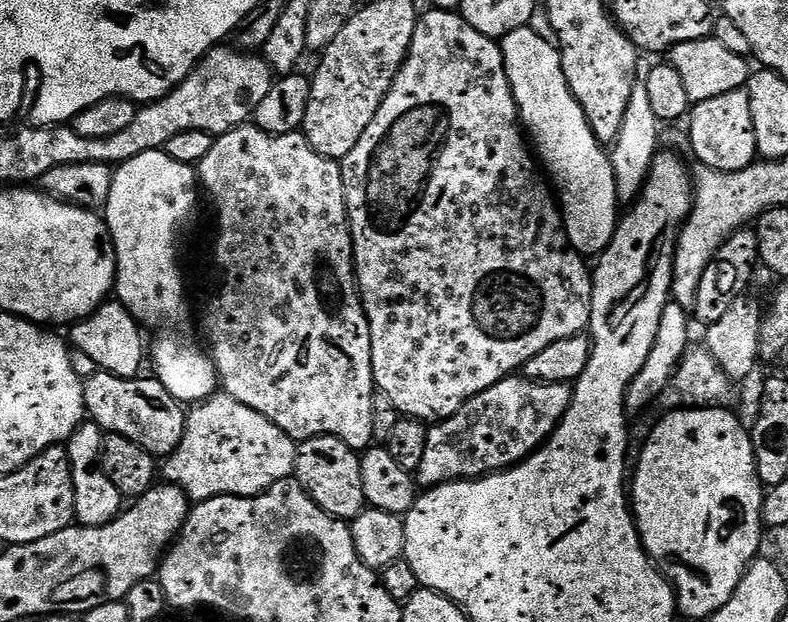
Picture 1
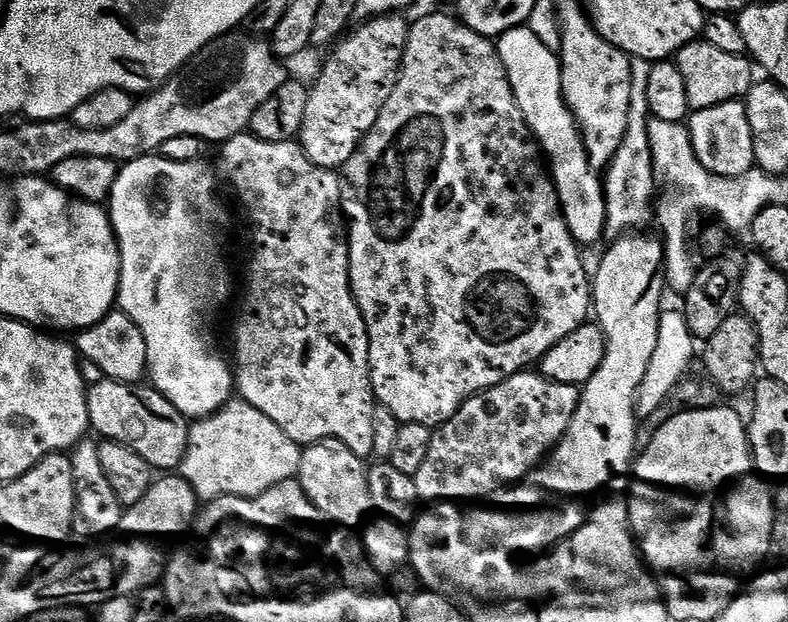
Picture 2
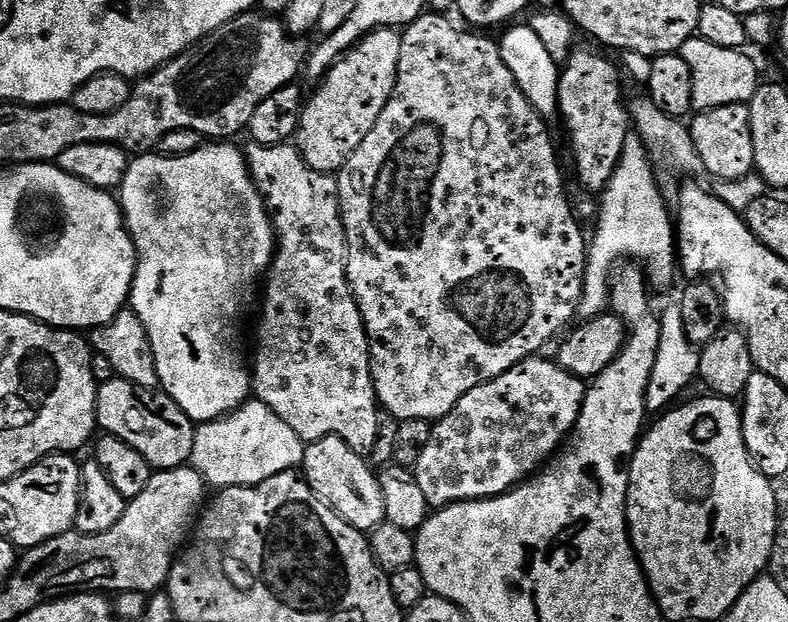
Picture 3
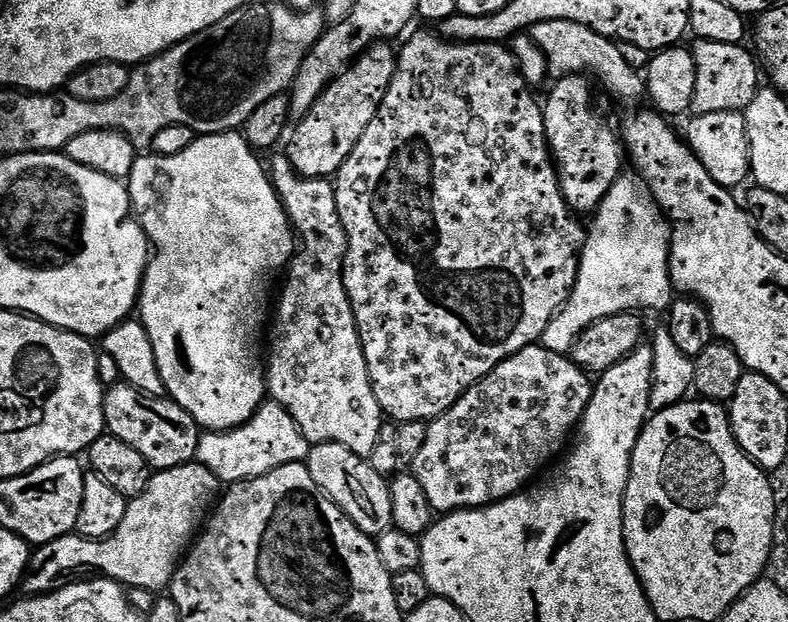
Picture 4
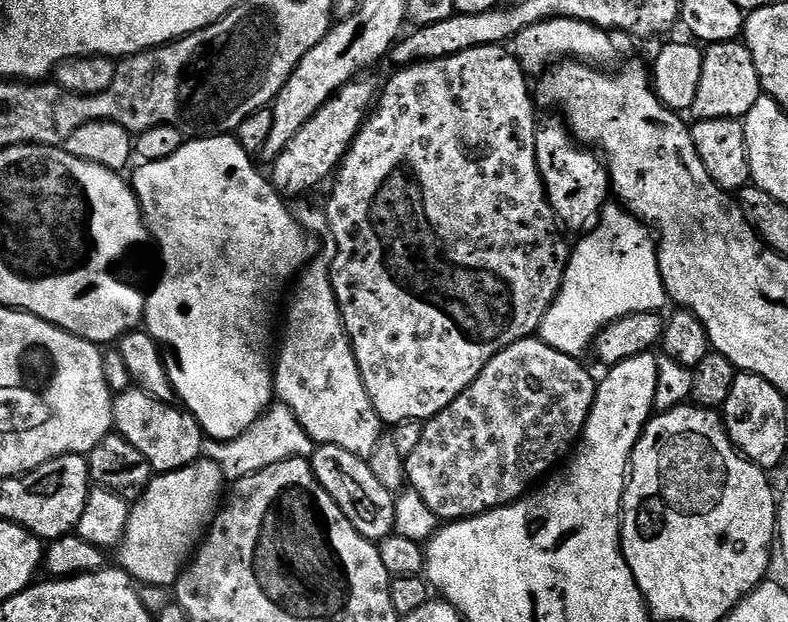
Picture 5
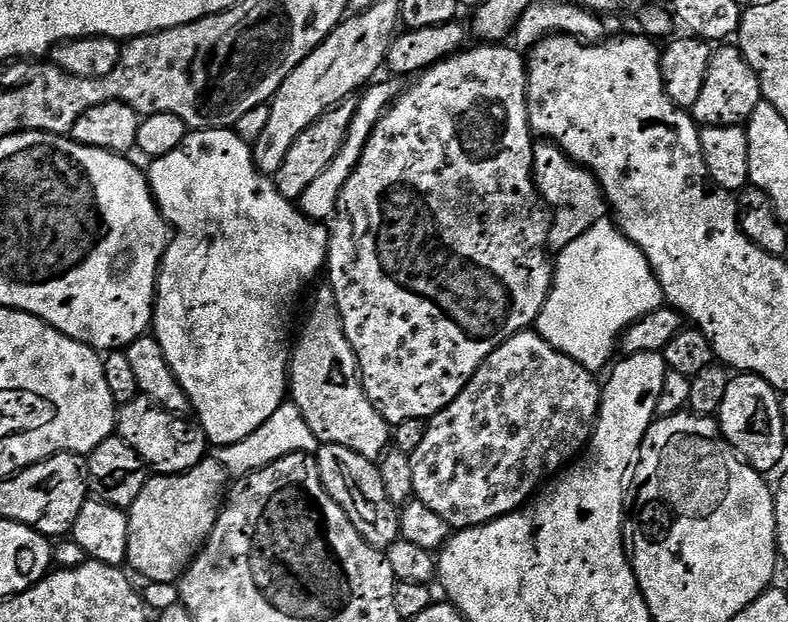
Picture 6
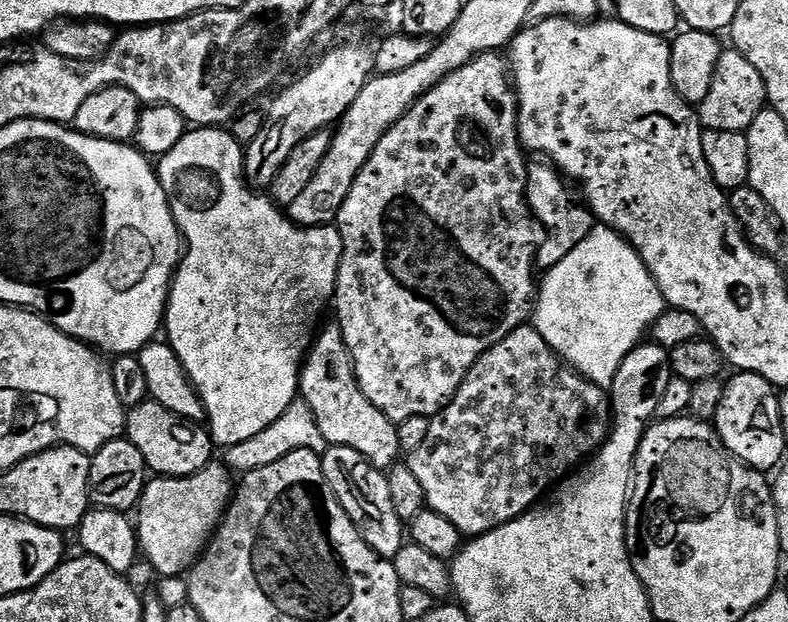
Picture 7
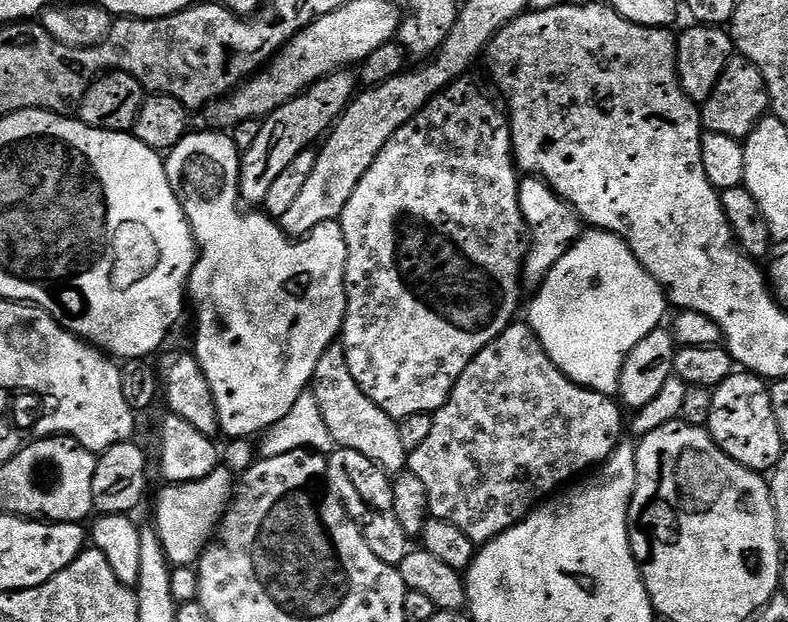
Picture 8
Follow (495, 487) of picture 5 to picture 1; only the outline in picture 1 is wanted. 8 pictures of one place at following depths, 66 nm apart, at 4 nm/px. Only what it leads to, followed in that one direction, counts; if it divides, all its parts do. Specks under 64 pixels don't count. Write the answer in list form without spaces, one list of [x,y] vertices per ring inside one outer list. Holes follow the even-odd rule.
[[[516,374],[482,390],[482,394],[467,400],[450,418],[429,427],[426,454],[422,458],[422,466],[418,466],[414,473],[417,485],[427,490],[455,480],[479,480],[481,476],[491,476],[494,472],[502,472],[527,460],[562,422],[566,410],[572,404],[573,391],[571,383],[535,384],[533,380],[525,380]]]

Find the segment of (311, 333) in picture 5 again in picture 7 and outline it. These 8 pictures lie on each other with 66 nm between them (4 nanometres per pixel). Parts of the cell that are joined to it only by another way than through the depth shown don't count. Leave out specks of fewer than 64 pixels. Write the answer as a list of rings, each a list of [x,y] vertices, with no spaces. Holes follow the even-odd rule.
[[[332,326],[313,339],[304,366],[300,370],[299,395],[310,406],[322,430],[322,438],[330,446],[358,450],[376,468],[387,470],[401,459],[396,424],[386,418],[362,394],[356,381],[356,371],[339,327]]]

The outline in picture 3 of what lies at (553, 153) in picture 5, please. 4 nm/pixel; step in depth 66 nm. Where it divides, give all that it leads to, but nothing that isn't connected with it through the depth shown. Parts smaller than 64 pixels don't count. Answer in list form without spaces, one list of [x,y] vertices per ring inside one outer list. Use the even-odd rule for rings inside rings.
[[[576,50],[568,56],[558,82],[558,116],[564,119],[564,128],[572,143],[576,180],[588,194],[603,193],[620,164],[622,146],[626,146],[626,138],[630,135],[626,96],[620,93],[622,72],[617,65],[616,68],[596,52]]]

